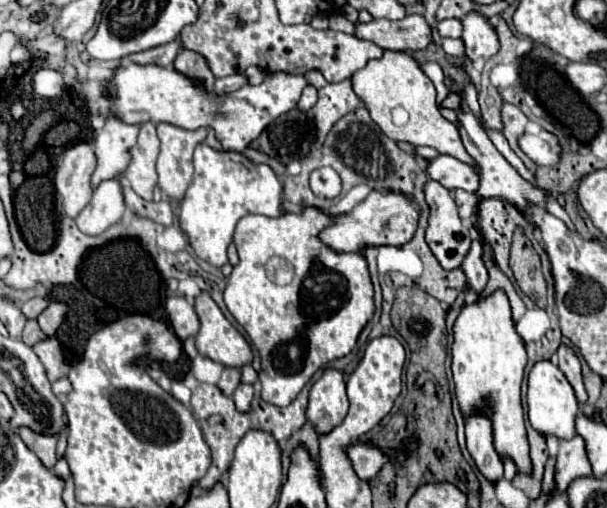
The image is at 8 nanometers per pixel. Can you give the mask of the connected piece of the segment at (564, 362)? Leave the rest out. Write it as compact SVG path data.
M560 346L560 348L558 348L558 352L556 352L556 362L558 362L558 368L564 372L566 380L570 382L570 386L574 388L578 402L580 402L580 404L586 404L588 394L586 394L584 384L582 384L580 362L578 362L578 358L574 356L572 348L568 348L568 346Z

